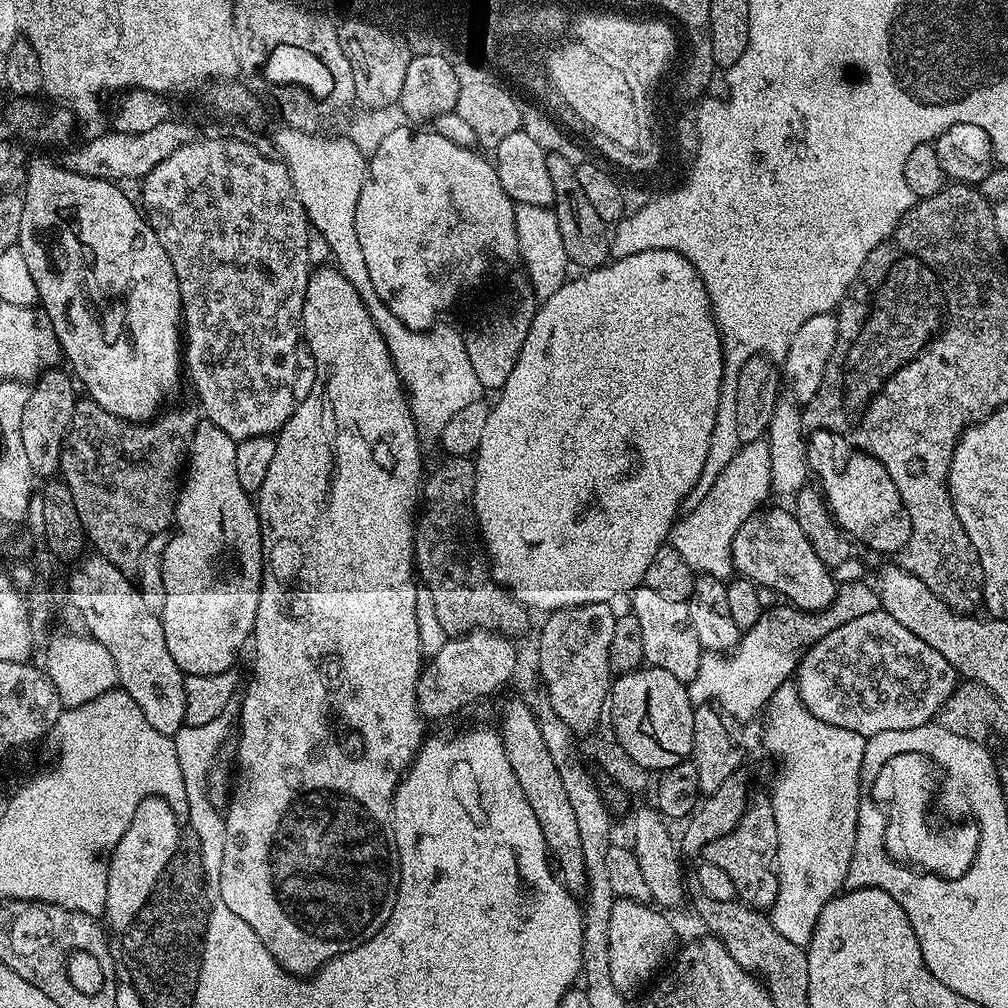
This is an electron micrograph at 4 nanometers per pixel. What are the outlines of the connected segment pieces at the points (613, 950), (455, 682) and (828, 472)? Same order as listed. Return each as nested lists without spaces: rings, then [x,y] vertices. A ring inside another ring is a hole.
[[[617,899],[614,910],[610,910],[610,978],[616,980],[616,987],[621,990],[636,988],[640,980],[648,980],[664,963],[671,961],[678,952],[678,939],[672,928],[672,921],[659,907],[648,902]]]
[[[483,630],[466,632],[463,636],[448,639],[442,650],[438,650],[438,654],[434,654],[420,669],[416,701],[421,716],[429,721],[436,720],[439,716],[452,716],[459,708],[474,703],[479,696],[490,695],[495,688],[506,683],[516,672],[516,648],[512,644],[515,643],[509,637]]]
[[[813,431],[807,445],[811,471],[815,479],[816,476],[820,479],[818,484],[828,501],[832,517],[853,541],[860,543],[861,540],[876,554],[882,548],[904,544],[904,536],[908,536],[908,520],[904,520],[904,508],[900,508],[900,500],[896,500],[896,488],[892,488],[888,476],[880,472],[880,464],[868,460],[861,448],[831,432]]]

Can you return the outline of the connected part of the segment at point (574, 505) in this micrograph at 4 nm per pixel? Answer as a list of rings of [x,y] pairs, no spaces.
[[[642,250],[638,254],[630,254],[613,259],[611,262],[601,264],[600,267],[585,271],[580,277],[570,278],[560,287],[558,294],[550,294],[537,307],[536,313],[532,316],[532,325],[526,334],[526,342],[522,342],[522,354],[518,354],[518,362],[514,365],[514,371],[510,378],[506,378],[503,388],[499,389],[496,405],[493,403],[488,410],[486,418],[486,430],[482,433],[482,442],[480,448],[474,453],[474,463],[476,466],[476,485],[474,486],[474,502],[476,503],[476,518],[480,522],[480,535],[484,541],[484,546],[490,561],[492,577],[500,584],[504,585],[516,599],[527,604],[529,609],[537,610],[541,608],[544,614],[556,612],[559,608],[573,608],[583,604],[603,604],[605,602],[615,601],[615,596],[631,593],[633,590],[641,587],[646,574],[646,566],[654,559],[654,554],[671,537],[672,526],[681,515],[682,507],[680,503],[692,492],[692,487],[700,484],[700,475],[706,466],[706,458],[710,454],[711,442],[717,435],[716,427],[718,421],[718,398],[722,394],[722,382],[724,381],[724,343],[720,341],[720,327],[716,325],[716,319],[712,317],[712,303],[706,294],[706,286],[694,270],[694,266],[682,254],[674,250]]]

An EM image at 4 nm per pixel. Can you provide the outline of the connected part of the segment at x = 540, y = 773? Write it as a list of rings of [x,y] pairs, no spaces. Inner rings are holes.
[[[527,699],[506,701],[500,712],[498,731],[504,747],[504,757],[518,778],[518,786],[522,786],[522,794],[526,794],[526,802],[530,802],[530,810],[534,810],[534,818],[538,818],[538,826],[542,826],[544,841],[551,859],[558,865],[564,887],[573,894],[583,893],[588,887],[588,875],[582,858],[578,821],[574,818],[574,809],[570,807],[570,794],[566,794],[566,789],[562,786],[558,766],[554,766],[550,750],[546,750],[542,730],[538,730],[531,703]]]

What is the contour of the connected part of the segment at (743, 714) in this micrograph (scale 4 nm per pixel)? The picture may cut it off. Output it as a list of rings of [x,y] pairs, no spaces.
[[[860,580],[853,584],[841,583],[836,593],[836,601],[822,612],[813,614],[803,612],[800,608],[783,607],[769,607],[741,635],[740,643],[731,652],[704,652],[701,655],[698,674],[686,684],[693,705],[715,702],[735,720],[752,720],[759,712],[761,715],[767,709],[774,690],[793,679],[805,650],[826,634],[830,634],[830,630],[854,618],[862,618],[862,614],[881,611],[879,591],[873,585],[871,588]]]

